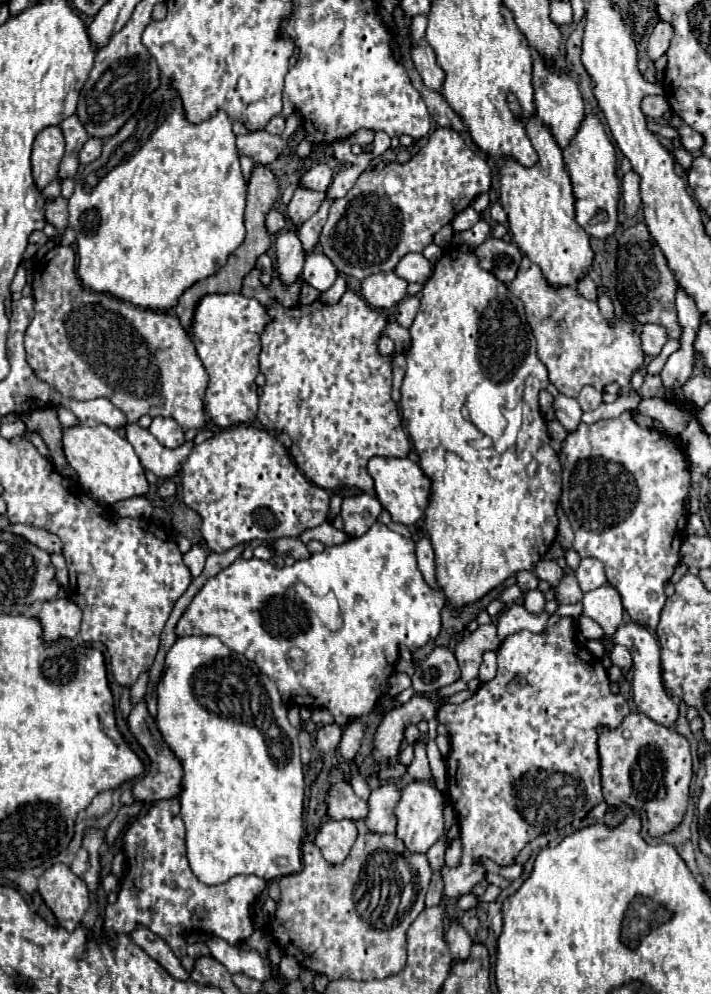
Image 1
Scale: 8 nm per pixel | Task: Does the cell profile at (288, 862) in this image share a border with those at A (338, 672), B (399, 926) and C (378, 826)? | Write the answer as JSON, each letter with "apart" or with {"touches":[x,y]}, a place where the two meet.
{"A":{"touches":[245,658]},"B":{"touches":[301,862]},"C":"apart"}

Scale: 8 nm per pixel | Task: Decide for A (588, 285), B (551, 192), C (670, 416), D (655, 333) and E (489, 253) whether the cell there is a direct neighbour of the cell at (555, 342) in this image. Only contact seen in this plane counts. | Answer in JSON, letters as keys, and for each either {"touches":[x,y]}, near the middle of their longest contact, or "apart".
{"A":{"touches":[583,295]},"B":{"touches":[543,274]},"C":"apart","D":{"touches":[641,345]},"E":{"touches":[517,271]}}

